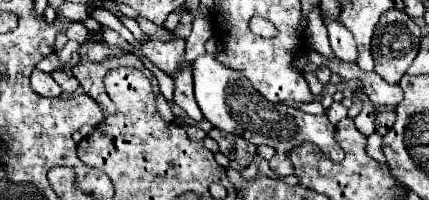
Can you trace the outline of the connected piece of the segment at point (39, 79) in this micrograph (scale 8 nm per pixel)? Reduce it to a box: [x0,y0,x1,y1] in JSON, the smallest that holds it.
[31,69,63,97]

